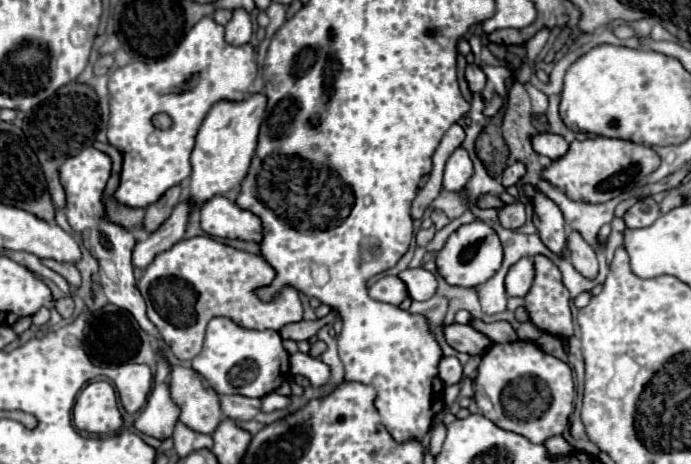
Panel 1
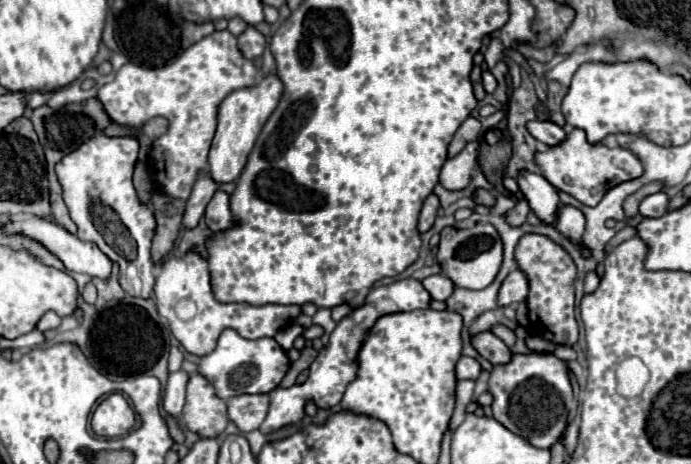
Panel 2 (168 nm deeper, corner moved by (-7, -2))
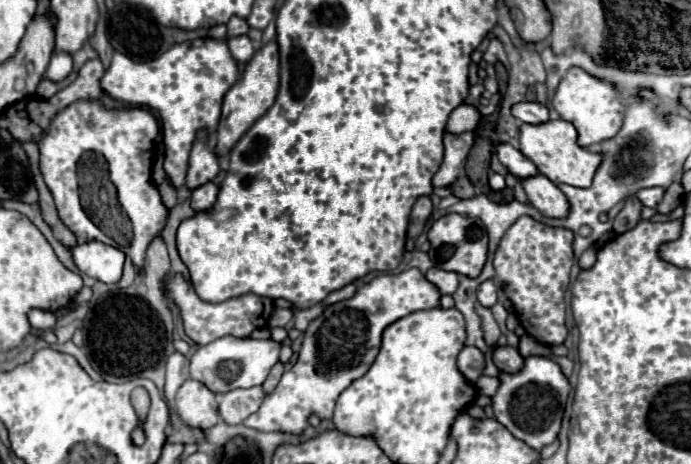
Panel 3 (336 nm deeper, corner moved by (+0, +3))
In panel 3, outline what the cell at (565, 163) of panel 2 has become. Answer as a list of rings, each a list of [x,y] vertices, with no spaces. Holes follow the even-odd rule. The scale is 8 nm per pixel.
[[[564,119],[546,121],[546,123],[538,123],[538,125],[524,123],[520,127],[518,147],[538,167],[538,171],[542,175],[546,175],[550,181],[568,183],[574,187],[590,187],[592,177],[602,161],[600,153],[590,153],[576,143],[576,129],[572,123],[568,123]]]

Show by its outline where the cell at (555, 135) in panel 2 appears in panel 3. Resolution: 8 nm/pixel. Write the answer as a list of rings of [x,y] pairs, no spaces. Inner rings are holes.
[[[520,101],[520,103],[516,103],[512,107],[512,115],[518,117],[520,121],[532,123],[532,125],[548,121],[548,109],[546,109],[546,105],[538,103],[538,101]]]

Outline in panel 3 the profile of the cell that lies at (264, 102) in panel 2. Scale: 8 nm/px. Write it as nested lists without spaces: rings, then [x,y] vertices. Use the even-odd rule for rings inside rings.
[[[270,41],[254,53],[240,79],[224,97],[222,117],[216,131],[216,139],[218,139],[216,153],[226,155],[232,149],[232,145],[252,127],[252,123],[272,107],[276,95],[278,95],[278,45],[276,41]]]

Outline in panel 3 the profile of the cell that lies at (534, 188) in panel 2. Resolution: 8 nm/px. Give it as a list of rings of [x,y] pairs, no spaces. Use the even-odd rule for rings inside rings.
[[[494,143],[494,149],[496,149],[496,155],[498,155],[500,163],[512,175],[516,175],[518,179],[526,179],[526,177],[532,177],[532,175],[538,173],[536,165],[528,157],[524,157],[520,153],[520,149],[516,149],[514,145],[510,145],[510,143]]]

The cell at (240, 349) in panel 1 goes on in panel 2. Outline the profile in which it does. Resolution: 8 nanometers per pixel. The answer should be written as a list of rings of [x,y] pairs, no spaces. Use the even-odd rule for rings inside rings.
[[[227,328],[225,332],[221,332],[217,348],[201,358],[197,372],[203,374],[215,386],[217,396],[225,400],[239,394],[269,394],[273,388],[279,386],[289,366],[291,362],[275,338],[247,340]]]

